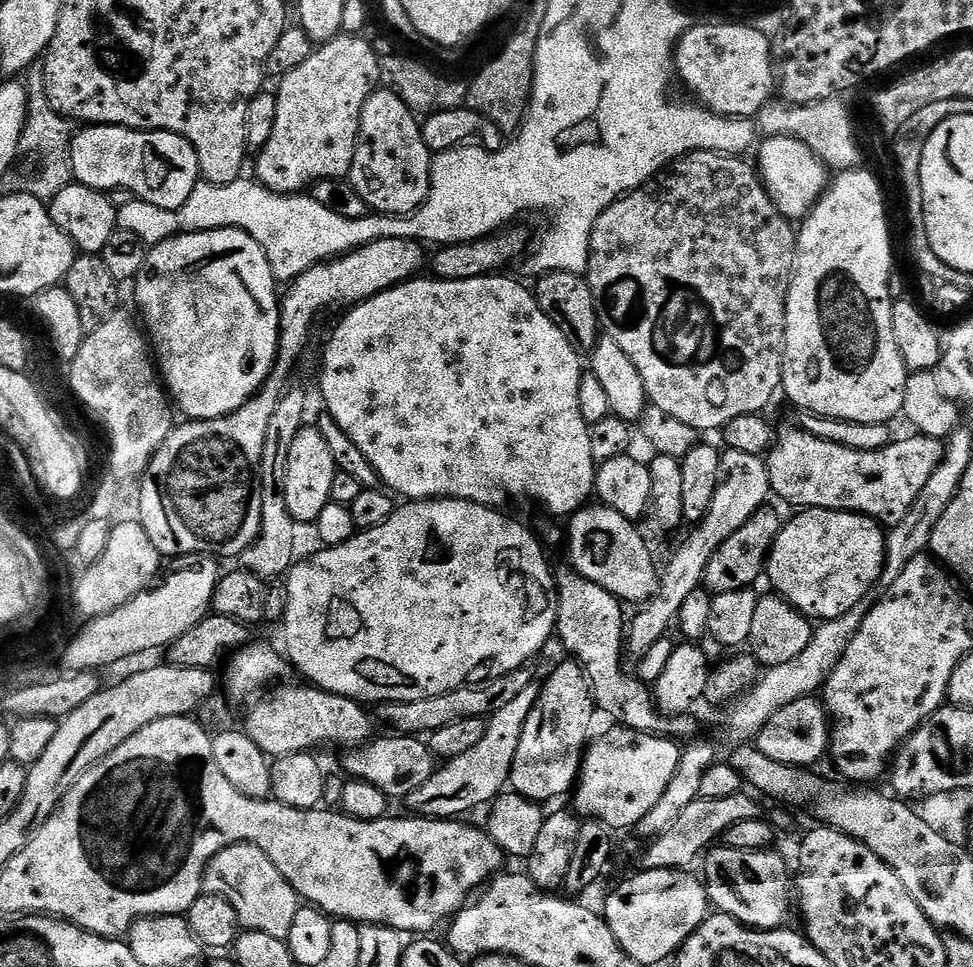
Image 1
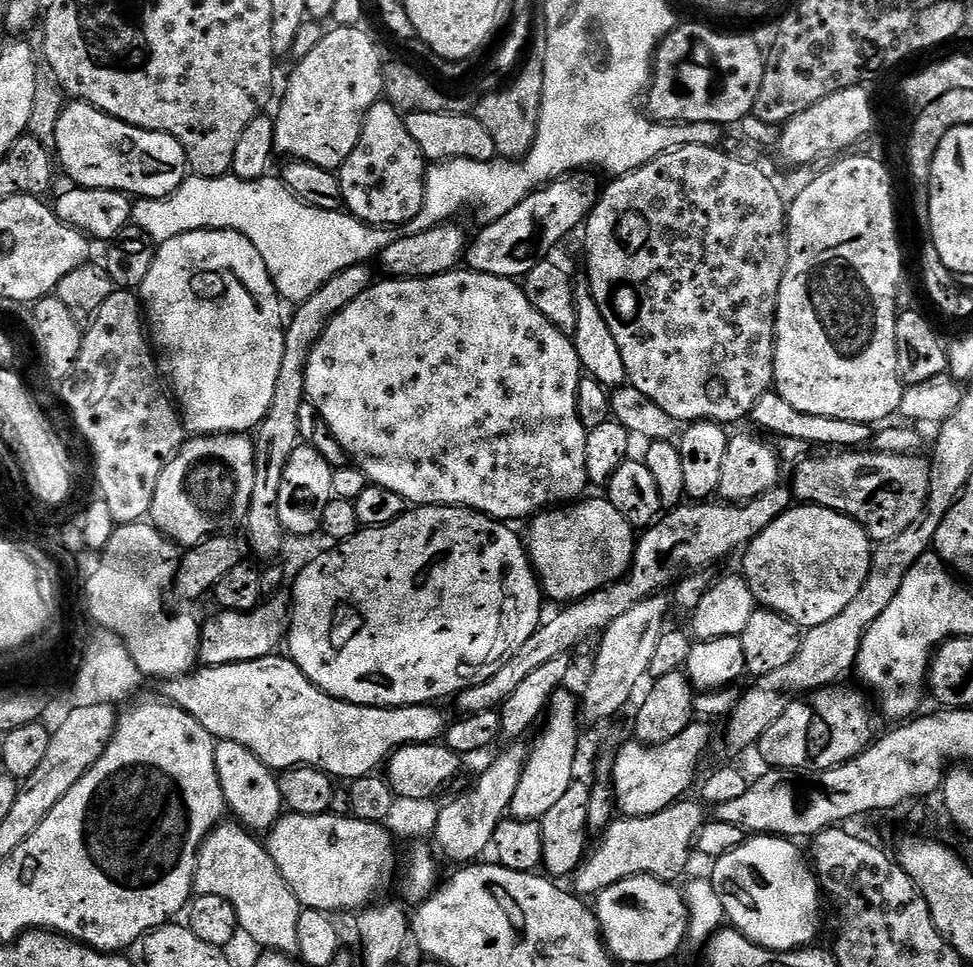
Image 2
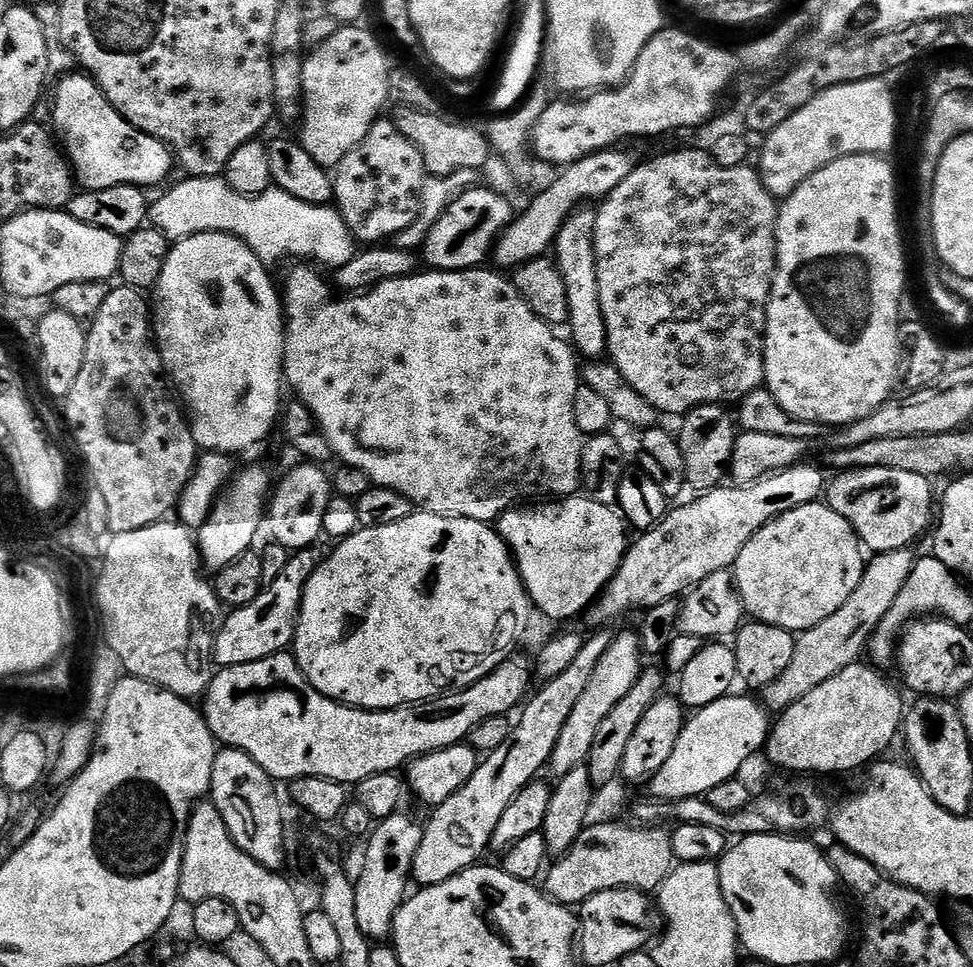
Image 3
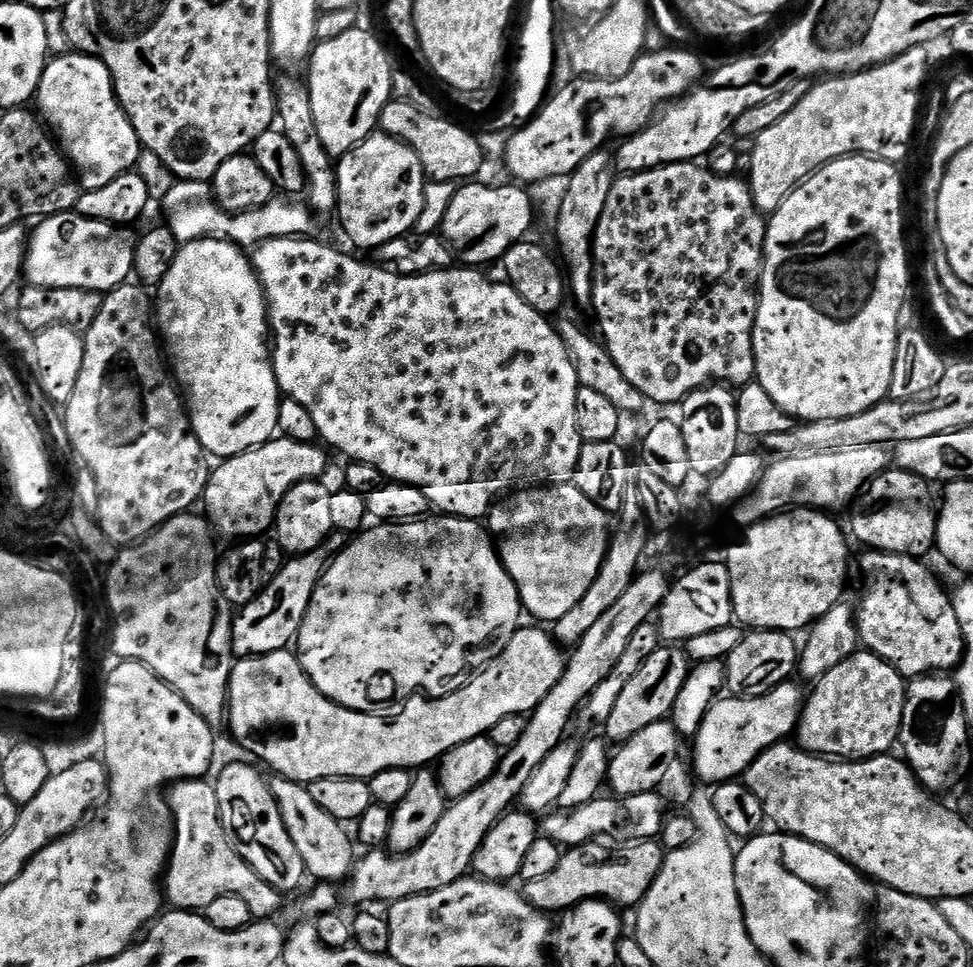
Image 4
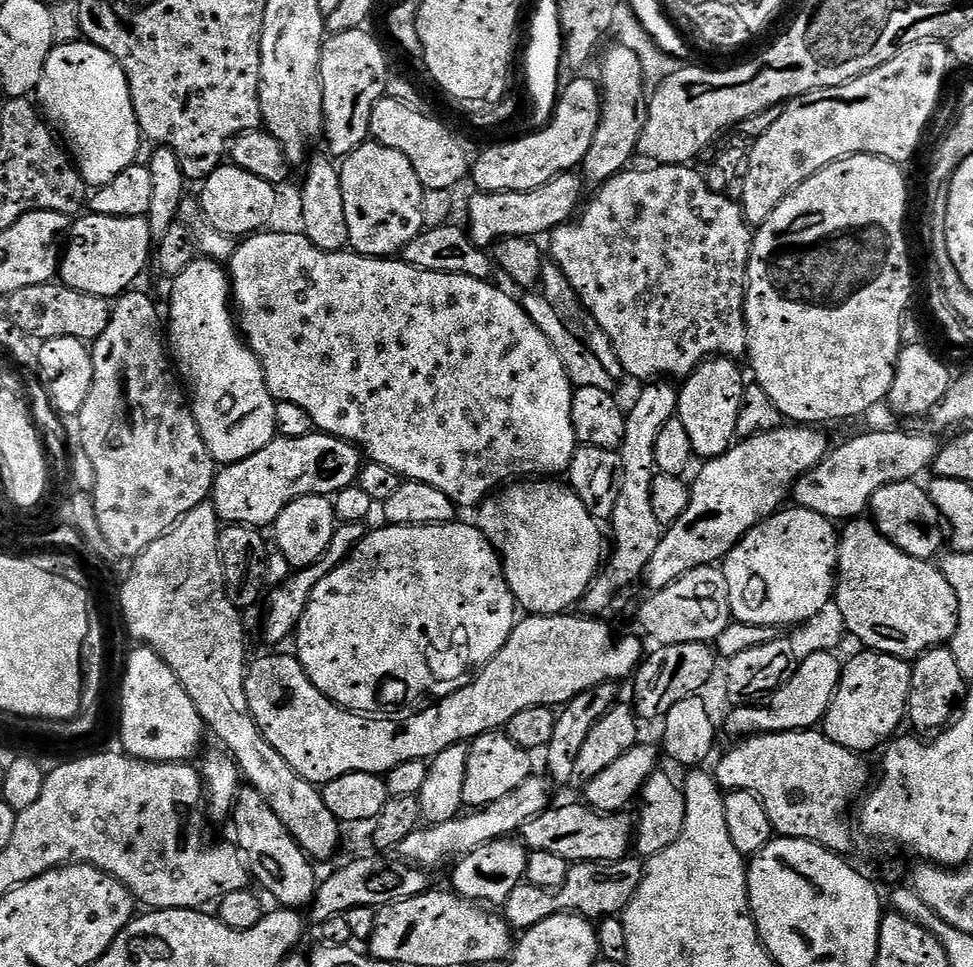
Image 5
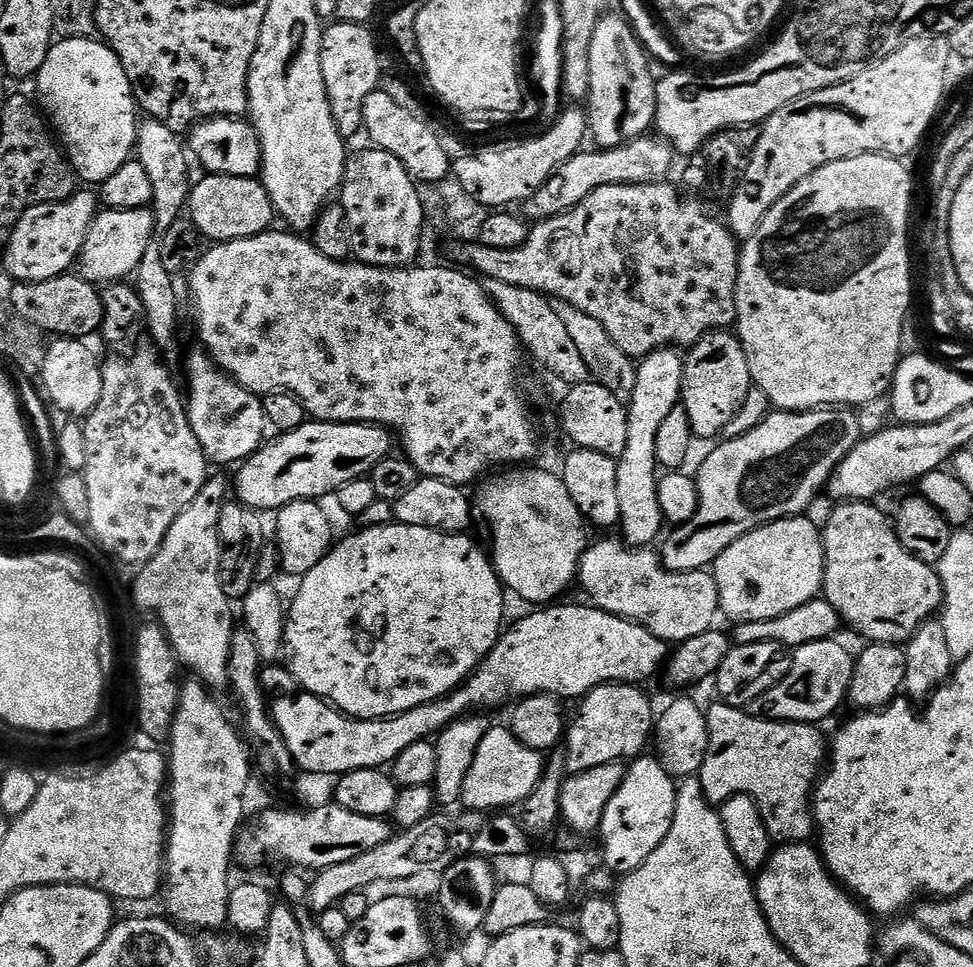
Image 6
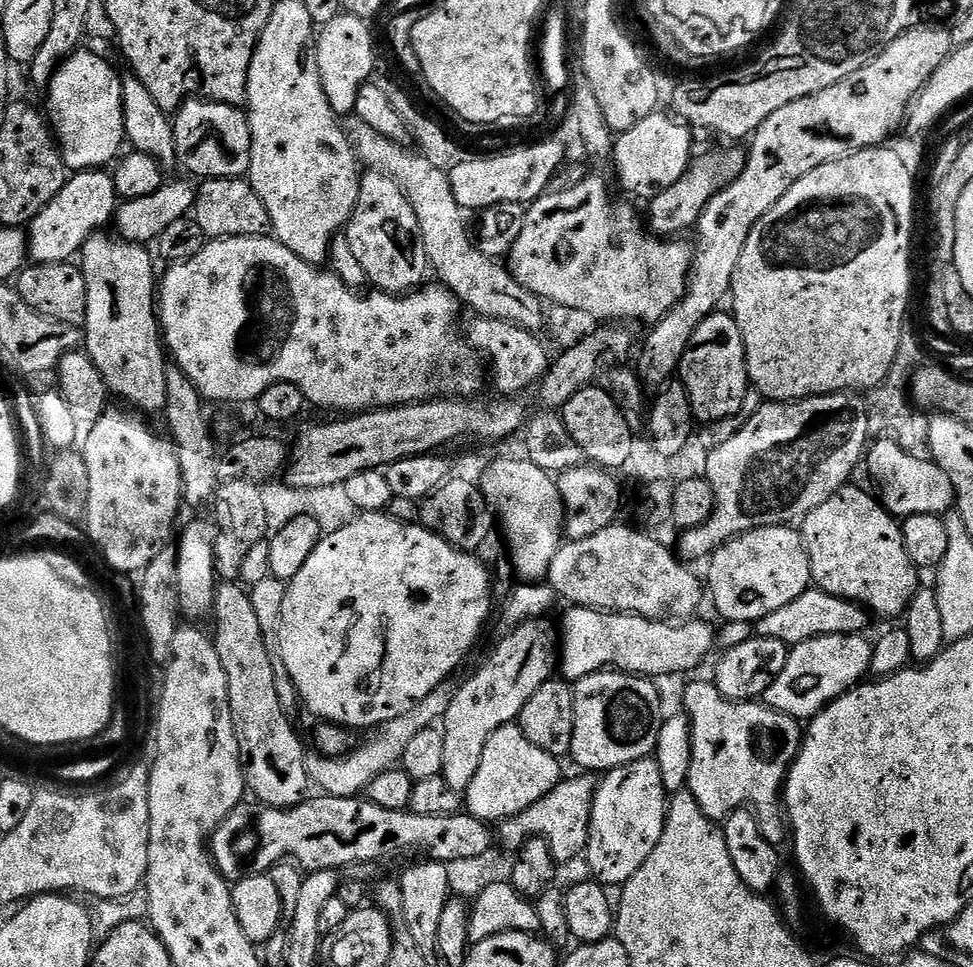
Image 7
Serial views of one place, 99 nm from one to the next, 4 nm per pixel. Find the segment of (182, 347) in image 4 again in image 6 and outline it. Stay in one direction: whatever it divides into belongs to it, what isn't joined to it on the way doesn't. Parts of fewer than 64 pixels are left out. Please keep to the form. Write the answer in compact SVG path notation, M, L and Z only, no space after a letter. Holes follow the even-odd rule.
M197 350L188 356L188 384L192 387L192 397L189 395L186 400L188 421L205 456L213 465L236 466L260 451L266 440L264 401L261 397L236 383L203 350Z

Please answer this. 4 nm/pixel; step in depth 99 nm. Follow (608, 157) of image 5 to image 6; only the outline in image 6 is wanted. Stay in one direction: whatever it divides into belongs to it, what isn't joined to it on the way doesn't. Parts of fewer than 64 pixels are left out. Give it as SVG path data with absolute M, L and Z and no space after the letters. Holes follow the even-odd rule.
M605 14L601 17L589 46L590 86L586 99L586 124L590 129L591 139L592 136L596 139L597 149L617 148L632 140L639 140L655 125L658 82L651 77L649 61L648 52L623 15Z

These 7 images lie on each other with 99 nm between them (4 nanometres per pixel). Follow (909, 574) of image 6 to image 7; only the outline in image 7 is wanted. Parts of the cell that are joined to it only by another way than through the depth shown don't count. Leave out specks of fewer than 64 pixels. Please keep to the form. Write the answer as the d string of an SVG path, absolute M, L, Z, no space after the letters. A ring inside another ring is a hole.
M852 487L838 489L827 502L803 517L802 532L810 541L815 587L862 604L869 613L903 617L922 581L916 573L918 565L908 553L901 521L871 491Z

